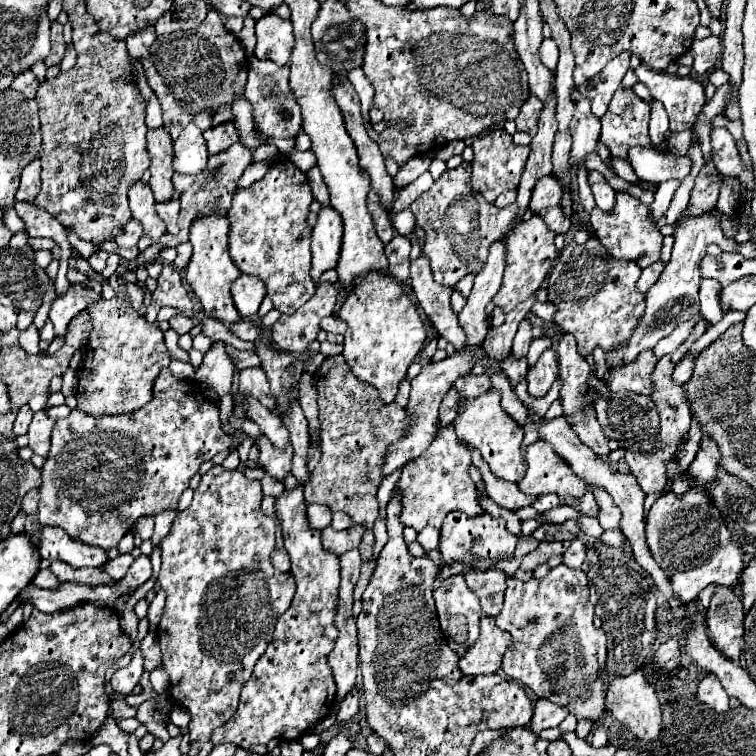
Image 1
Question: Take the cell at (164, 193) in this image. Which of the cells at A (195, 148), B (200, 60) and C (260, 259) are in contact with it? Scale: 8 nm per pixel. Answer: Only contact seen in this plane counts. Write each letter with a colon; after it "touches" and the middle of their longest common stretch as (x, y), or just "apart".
A: touches (173, 155)
B: touches (167, 132)
C: apart

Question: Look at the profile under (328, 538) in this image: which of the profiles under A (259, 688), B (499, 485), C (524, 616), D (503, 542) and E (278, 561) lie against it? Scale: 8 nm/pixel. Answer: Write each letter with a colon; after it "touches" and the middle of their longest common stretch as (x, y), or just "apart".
A: touches (323, 546)
B: apart
C: apart
D: apart
E: apart

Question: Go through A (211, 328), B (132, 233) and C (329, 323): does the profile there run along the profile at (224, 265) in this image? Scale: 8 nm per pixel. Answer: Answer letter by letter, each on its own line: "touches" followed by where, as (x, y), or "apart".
A: touches (218, 319)
B: apart
C: apart

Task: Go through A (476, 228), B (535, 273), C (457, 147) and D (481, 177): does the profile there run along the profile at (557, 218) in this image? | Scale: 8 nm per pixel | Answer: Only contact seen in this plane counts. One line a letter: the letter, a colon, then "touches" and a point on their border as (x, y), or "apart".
A: apart
B: touches (546, 224)
C: apart
D: apart

